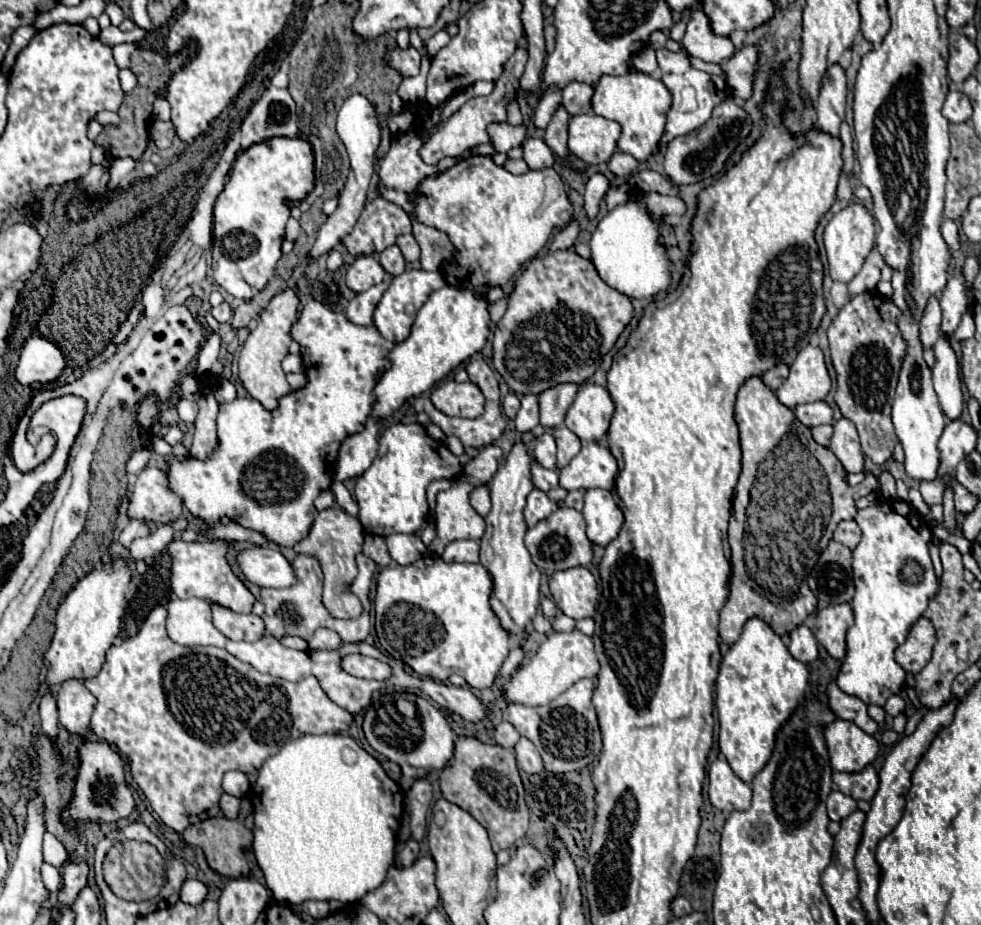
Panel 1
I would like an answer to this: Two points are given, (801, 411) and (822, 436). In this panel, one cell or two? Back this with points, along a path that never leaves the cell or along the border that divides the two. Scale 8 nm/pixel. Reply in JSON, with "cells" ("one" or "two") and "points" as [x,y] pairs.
{"cells":"two","points":[[811,428],[823,424],[833,424]]}

